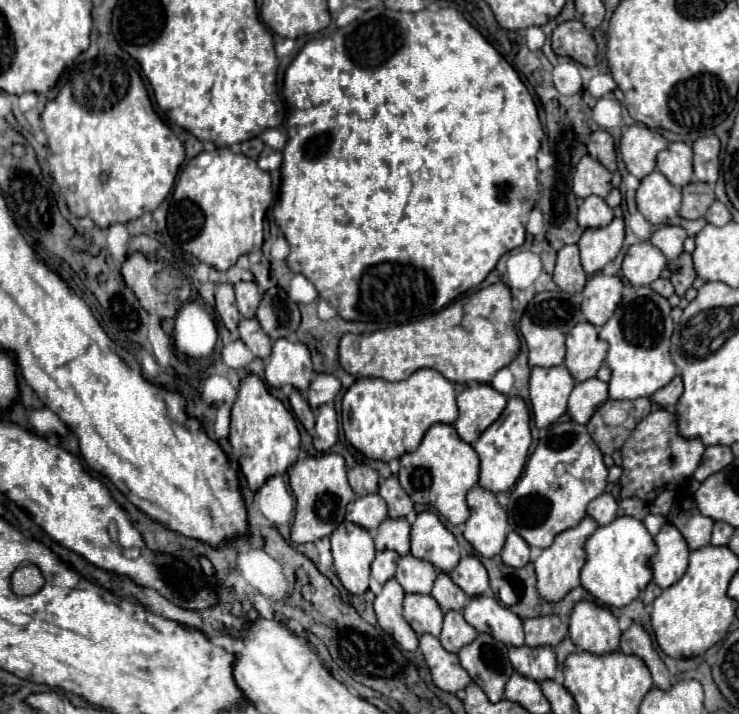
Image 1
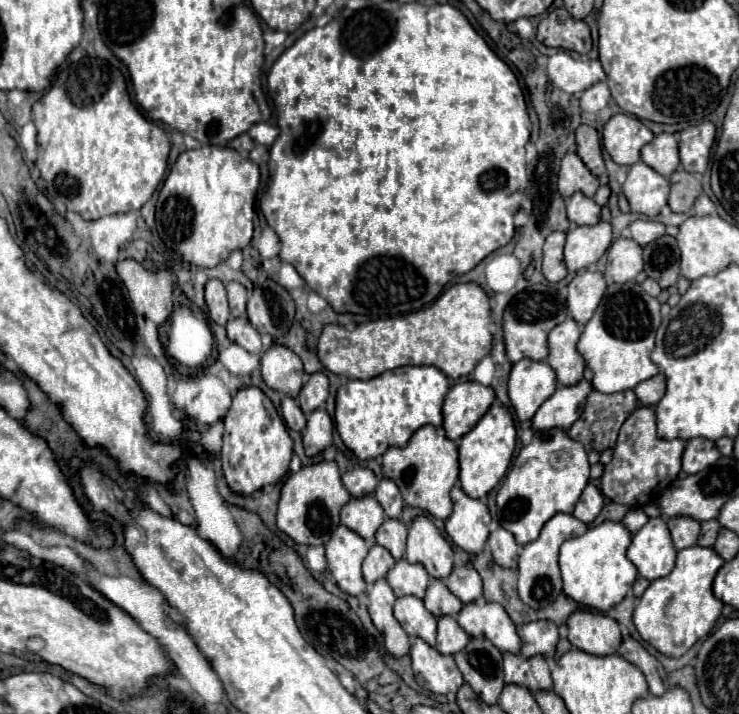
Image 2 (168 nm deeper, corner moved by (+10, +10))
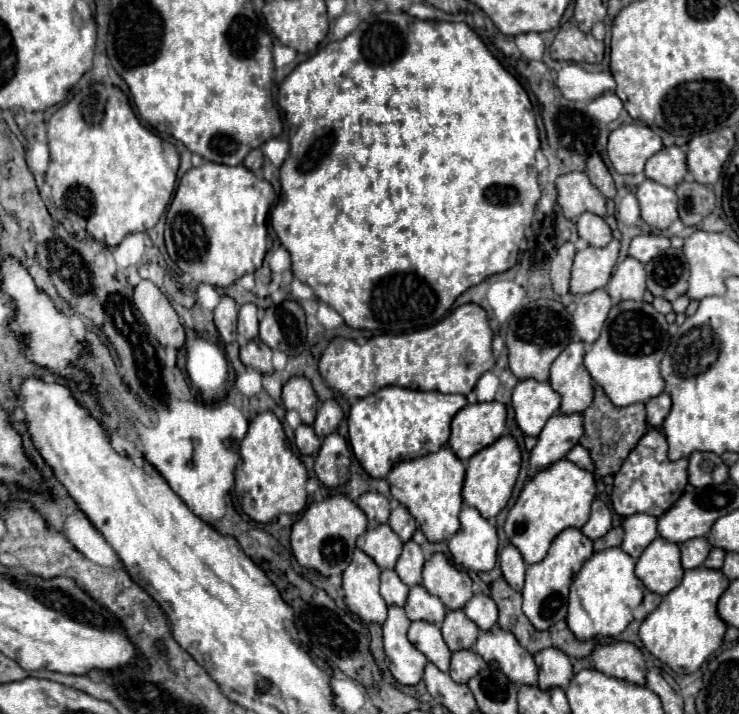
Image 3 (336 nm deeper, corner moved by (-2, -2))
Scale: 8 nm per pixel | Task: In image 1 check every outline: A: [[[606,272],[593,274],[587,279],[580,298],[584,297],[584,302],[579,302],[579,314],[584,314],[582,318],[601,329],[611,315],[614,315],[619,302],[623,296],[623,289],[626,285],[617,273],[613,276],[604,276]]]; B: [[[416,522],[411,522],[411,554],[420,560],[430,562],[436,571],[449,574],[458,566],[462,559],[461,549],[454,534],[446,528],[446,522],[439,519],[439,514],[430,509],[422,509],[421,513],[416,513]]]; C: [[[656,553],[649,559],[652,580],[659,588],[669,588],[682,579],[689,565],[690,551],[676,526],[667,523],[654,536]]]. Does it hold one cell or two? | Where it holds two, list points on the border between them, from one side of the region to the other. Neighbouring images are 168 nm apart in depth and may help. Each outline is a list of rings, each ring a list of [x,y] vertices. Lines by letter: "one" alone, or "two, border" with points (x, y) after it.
A: one
B: one
C: one

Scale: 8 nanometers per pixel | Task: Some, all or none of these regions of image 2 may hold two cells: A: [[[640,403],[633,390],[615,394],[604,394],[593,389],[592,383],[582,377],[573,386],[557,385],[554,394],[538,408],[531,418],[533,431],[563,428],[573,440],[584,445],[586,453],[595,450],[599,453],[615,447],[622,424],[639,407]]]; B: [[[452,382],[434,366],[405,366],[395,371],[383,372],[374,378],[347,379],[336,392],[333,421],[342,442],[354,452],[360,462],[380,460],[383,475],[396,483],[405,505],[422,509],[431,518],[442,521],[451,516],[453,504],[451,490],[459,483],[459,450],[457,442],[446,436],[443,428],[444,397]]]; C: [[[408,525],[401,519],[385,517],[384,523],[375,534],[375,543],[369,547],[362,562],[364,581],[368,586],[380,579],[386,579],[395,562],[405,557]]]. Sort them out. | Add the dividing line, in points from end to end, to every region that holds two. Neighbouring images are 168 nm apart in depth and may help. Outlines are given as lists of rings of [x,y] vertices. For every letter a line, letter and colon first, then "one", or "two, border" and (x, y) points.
A: two, border (593, 389), (584, 401), (581, 414), (567, 430)
B: two, border (442, 425), (422, 425), (405, 444), (391, 446), (381, 459)
C: two, border (375, 543), (377, 542), (382, 545), (397, 560)

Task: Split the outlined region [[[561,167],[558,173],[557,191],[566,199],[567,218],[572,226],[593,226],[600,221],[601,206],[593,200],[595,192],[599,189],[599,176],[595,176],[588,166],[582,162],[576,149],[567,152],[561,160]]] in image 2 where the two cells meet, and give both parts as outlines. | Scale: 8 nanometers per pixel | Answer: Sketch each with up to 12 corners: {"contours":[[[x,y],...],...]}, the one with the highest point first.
{"contours":[[[576,149],[561,160],[557,191],[564,199],[574,192],[593,198],[595,176]],[[583,192],[566,199],[572,226],[593,226],[601,206]]]}

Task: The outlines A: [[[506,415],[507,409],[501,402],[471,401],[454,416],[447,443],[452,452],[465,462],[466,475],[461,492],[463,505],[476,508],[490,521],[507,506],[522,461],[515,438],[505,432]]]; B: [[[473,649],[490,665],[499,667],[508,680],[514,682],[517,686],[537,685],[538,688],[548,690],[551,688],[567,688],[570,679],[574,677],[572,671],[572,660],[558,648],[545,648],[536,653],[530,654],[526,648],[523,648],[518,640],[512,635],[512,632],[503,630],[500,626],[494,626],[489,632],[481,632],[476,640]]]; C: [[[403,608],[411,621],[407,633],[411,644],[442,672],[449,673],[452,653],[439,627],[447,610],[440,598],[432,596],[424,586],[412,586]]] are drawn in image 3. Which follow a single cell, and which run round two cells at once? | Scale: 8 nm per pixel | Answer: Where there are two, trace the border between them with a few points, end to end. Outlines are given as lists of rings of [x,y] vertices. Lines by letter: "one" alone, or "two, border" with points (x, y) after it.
A: two, border (505, 435), (502, 435), (474, 453), (466, 463)
B: two, border (533, 655), (533, 662), (537, 668), (537, 684)
C: two, border (411, 622), (421, 619), (435, 623), (438, 626)

